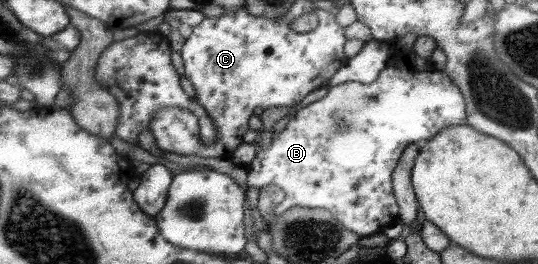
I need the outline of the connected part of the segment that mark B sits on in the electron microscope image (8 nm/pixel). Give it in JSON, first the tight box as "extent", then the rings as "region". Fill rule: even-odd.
{"extent":[246,48,467,238],"region":[[[412,48],[399,49],[371,84],[342,82],[328,87],[322,98],[296,111],[285,128],[272,137],[271,144],[246,166],[247,188],[272,185],[283,190],[284,200],[271,211],[276,217],[292,207],[317,208],[327,210],[359,238],[383,231],[398,218],[393,178],[389,176],[393,176],[401,152],[408,144],[434,138],[448,126],[467,124],[465,97],[459,91],[445,72],[435,72],[427,59],[415,56]],[[390,63],[397,66],[399,72],[391,72]]]}

